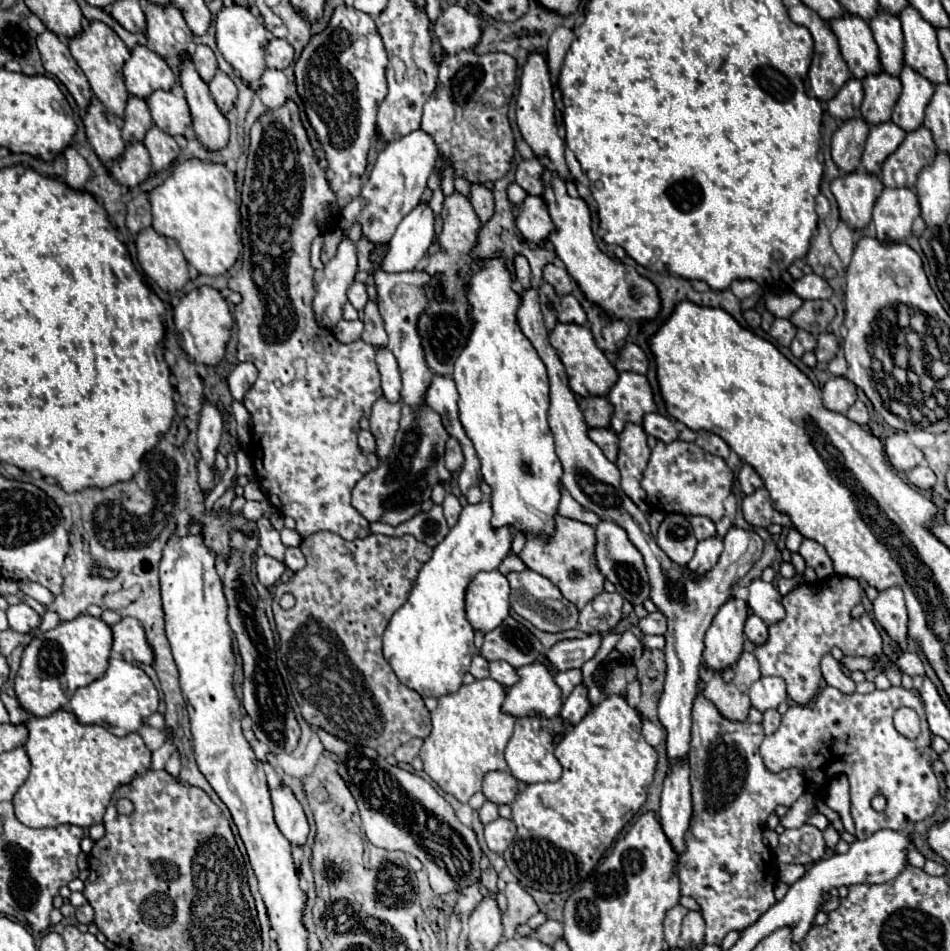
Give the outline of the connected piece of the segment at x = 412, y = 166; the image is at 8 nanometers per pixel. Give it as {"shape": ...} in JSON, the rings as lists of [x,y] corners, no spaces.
{"shape":[[[416,130],[392,144],[388,144],[378,160],[376,166],[370,172],[368,182],[362,186],[362,192],[358,198],[354,198],[342,212],[340,212],[340,228],[352,228],[354,224],[362,226],[362,236],[368,238],[374,246],[384,246],[390,242],[396,226],[400,220],[410,214],[422,198],[422,192],[426,190],[428,178],[434,170],[438,158],[438,148],[434,140],[422,132]]]}

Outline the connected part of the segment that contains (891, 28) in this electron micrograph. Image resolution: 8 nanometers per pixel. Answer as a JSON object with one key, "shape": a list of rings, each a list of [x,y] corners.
{"shape":[[[878,8],[876,16],[868,24],[880,50],[882,68],[888,74],[898,76],[900,66],[904,64],[904,36],[900,28],[900,18],[884,8]]]}

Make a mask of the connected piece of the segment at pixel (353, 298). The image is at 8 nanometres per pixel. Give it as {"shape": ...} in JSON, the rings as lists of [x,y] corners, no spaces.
{"shape":[[[354,282],[348,288],[348,300],[354,308],[358,308],[358,312],[362,312],[368,304],[368,292],[366,292],[366,284],[364,282]]]}

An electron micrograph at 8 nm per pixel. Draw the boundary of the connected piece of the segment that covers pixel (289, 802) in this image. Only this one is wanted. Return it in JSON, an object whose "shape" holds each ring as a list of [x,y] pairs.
{"shape":[[[282,786],[272,792],[272,806],[274,806],[274,820],[278,830],[288,838],[292,846],[306,844],[308,836],[308,822],[300,802],[294,798],[292,790]]]}

